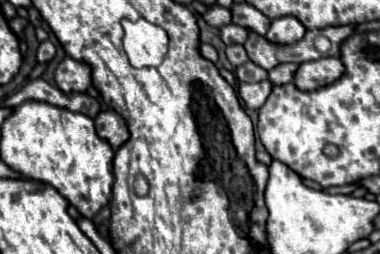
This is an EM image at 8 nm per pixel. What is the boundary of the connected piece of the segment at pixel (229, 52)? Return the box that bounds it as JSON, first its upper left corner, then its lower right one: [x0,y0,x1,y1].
[226,44,248,66]

